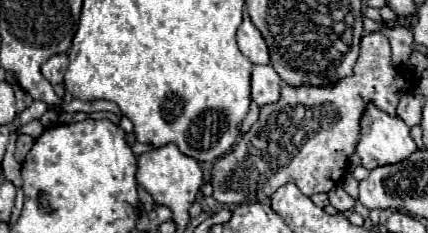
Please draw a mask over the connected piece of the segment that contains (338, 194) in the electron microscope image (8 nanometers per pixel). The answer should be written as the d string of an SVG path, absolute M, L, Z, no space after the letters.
M337 185L335 189L331 189L327 195L329 195L329 203L331 203L337 211L341 211L341 213L353 209L353 205L355 205L355 199L351 199L351 197L343 191L341 185Z

